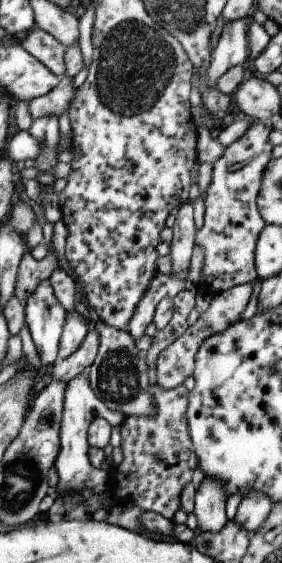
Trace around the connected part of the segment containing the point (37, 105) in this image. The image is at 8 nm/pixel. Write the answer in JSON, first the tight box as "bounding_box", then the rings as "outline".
{"bounding_box":[27,77,76,118],"outline":[[[64,77],[49,92],[27,101],[27,110],[31,118],[51,115],[58,117],[61,112],[67,110],[68,106],[73,102],[72,98],[76,91],[71,88],[71,83],[72,79]]]}

